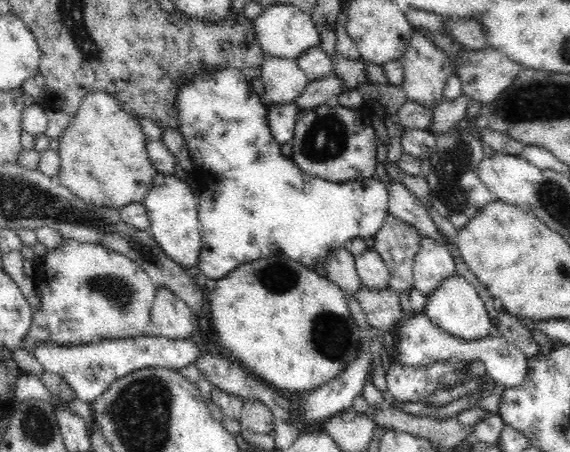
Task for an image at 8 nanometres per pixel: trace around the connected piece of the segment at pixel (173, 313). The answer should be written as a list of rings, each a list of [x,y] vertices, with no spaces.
[[[167,287],[158,288],[151,307],[151,319],[146,336],[173,340],[190,338],[196,320],[182,298],[176,297]]]

